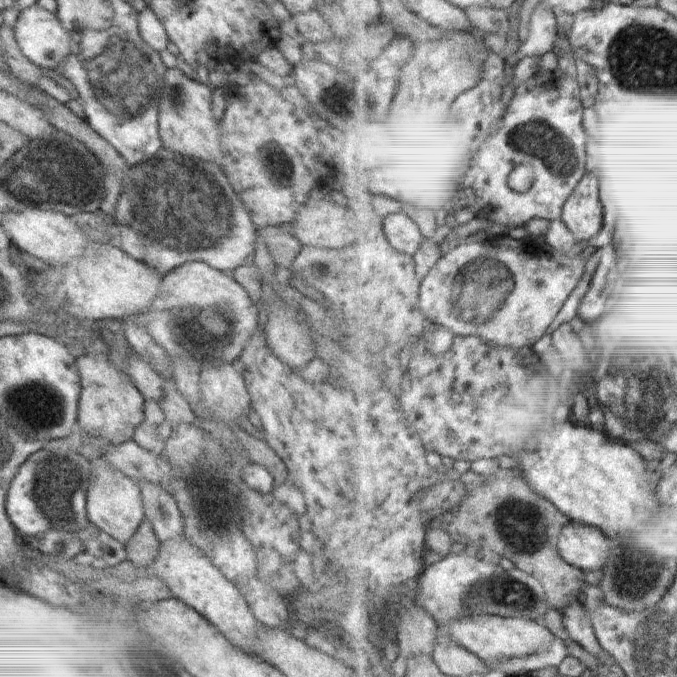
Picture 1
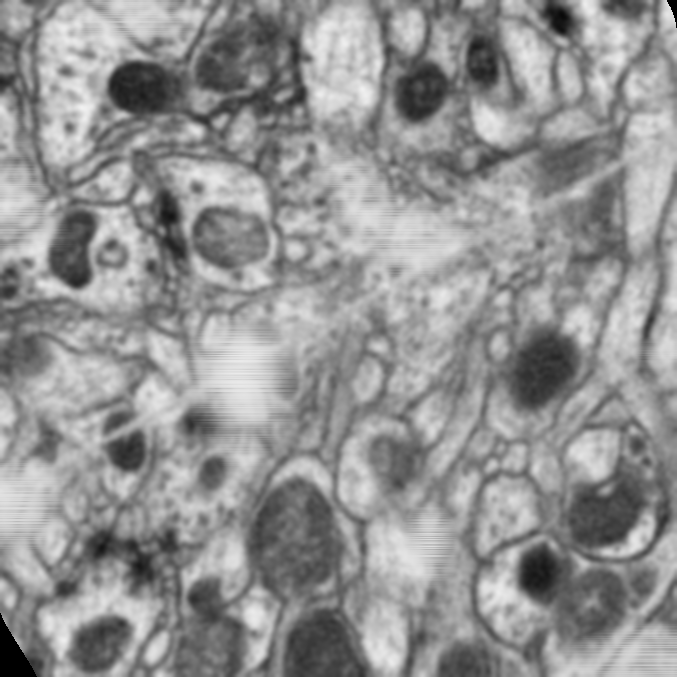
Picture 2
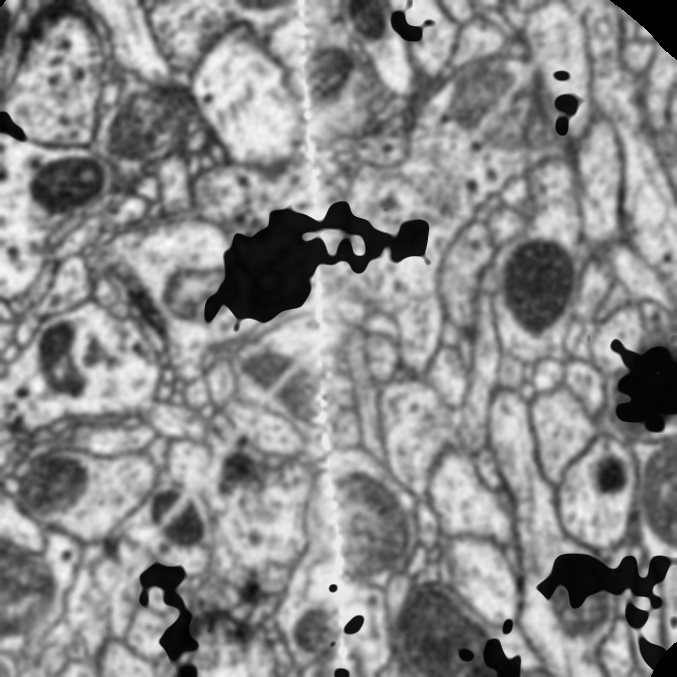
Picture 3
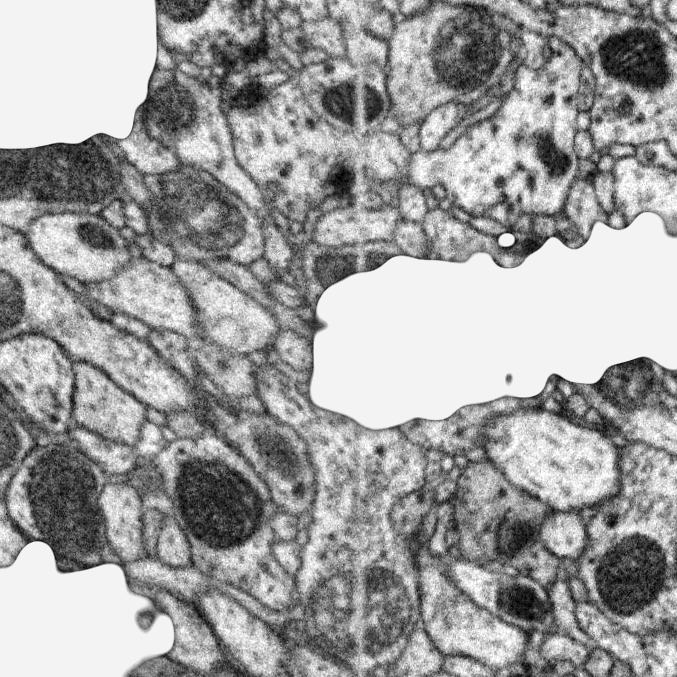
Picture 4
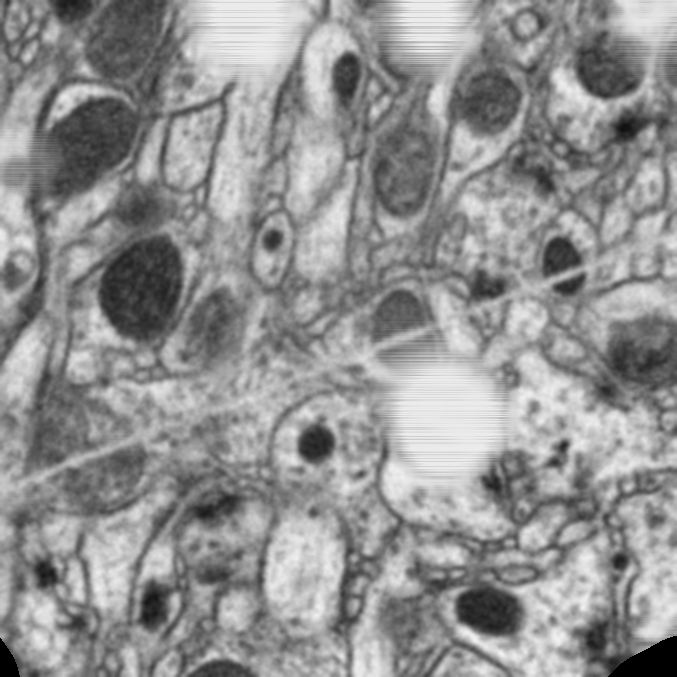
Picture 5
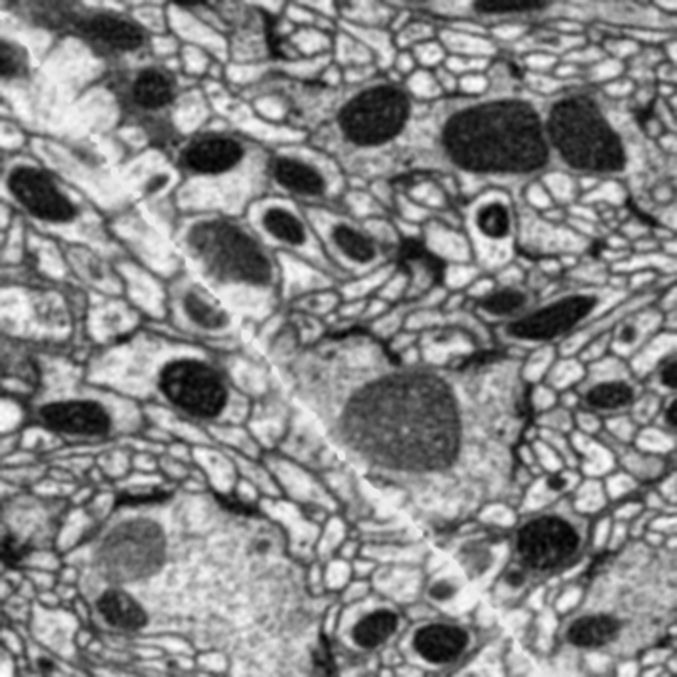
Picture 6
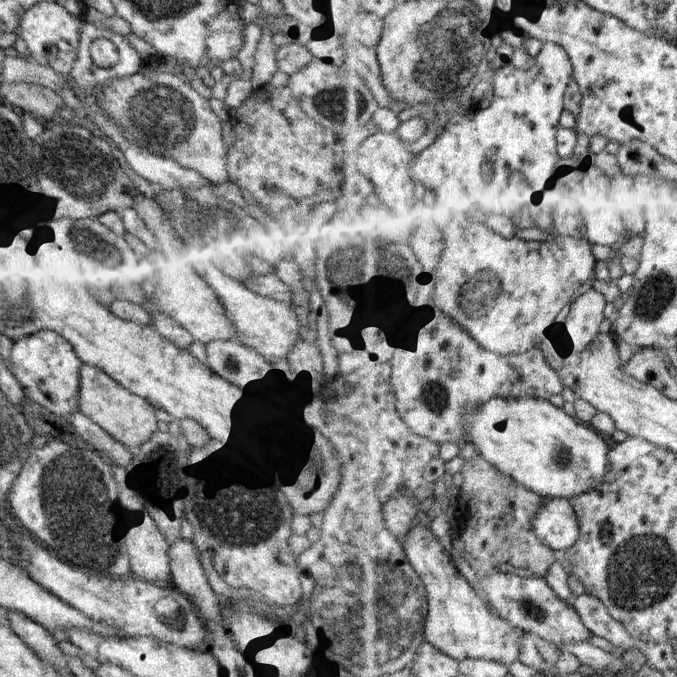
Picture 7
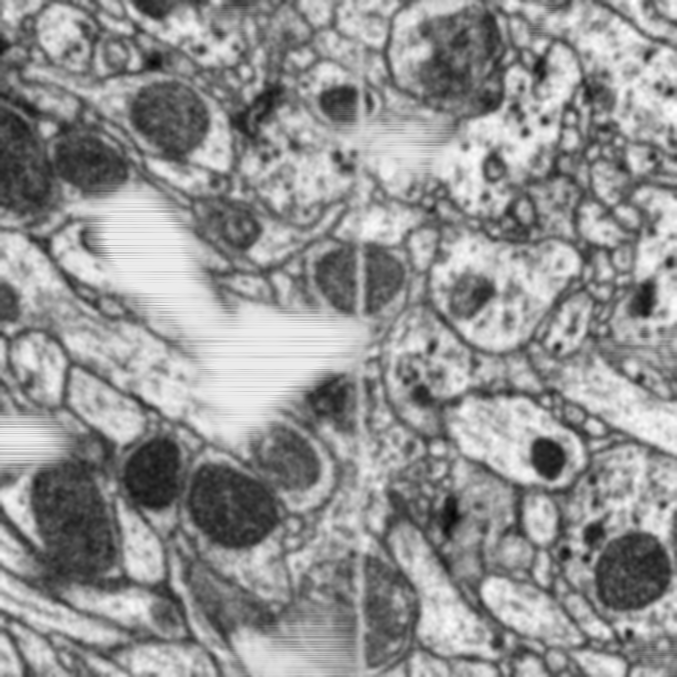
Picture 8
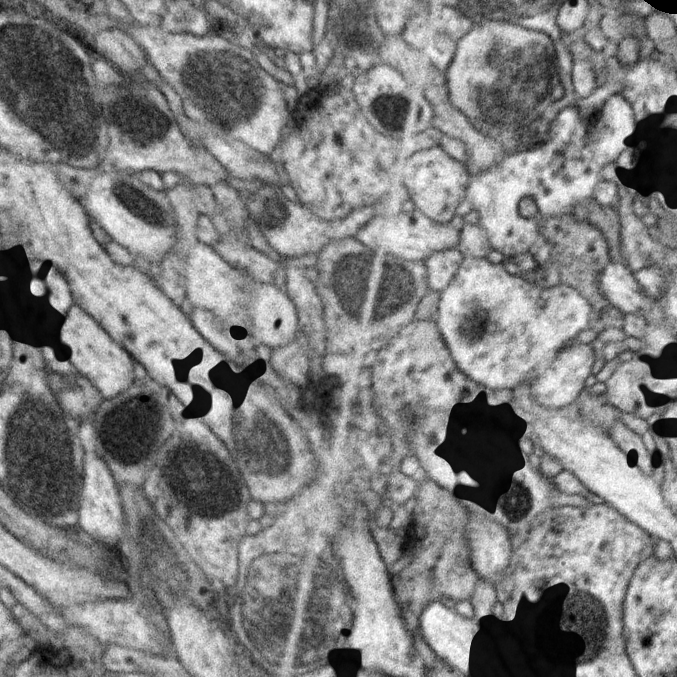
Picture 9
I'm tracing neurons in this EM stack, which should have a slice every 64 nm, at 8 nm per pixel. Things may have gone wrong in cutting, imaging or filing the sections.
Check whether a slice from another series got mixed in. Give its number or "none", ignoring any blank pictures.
6

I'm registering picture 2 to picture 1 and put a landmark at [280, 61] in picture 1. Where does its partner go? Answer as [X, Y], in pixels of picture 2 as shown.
[121, 521]

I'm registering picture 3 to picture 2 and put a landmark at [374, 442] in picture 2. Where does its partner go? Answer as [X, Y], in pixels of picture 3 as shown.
[409, 414]

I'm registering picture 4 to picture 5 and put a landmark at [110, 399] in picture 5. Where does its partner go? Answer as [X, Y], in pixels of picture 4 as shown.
[314, 574]

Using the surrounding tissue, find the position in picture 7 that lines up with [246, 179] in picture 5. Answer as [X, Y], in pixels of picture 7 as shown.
[166, 367]

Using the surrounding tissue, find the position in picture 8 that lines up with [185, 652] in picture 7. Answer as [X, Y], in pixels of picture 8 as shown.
[176, 653]

